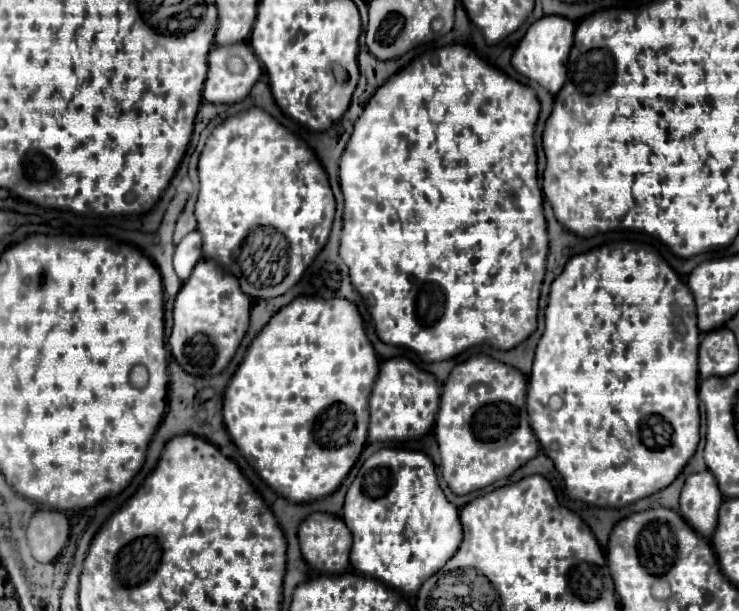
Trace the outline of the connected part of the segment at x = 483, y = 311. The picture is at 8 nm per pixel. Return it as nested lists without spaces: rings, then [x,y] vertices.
[[[450,44],[436,52],[424,54],[396,72],[366,104],[362,116],[354,124],[352,138],[340,158],[340,188],[344,194],[344,228],[340,256],[350,268],[350,280],[354,288],[368,302],[368,310],[374,318],[378,338],[386,344],[408,346],[420,354],[424,362],[450,360],[474,344],[488,342],[498,350],[510,350],[524,342],[536,330],[540,286],[546,272],[548,234],[542,214],[542,192],[536,176],[536,148],[534,126],[538,120],[540,102],[530,86],[524,86],[502,70],[484,62],[472,48],[464,44]]]

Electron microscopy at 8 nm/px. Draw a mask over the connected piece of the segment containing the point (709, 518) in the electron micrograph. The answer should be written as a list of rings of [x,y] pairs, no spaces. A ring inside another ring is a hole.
[[[710,470],[690,474],[686,478],[680,494],[680,514],[706,540],[714,534],[720,504],[722,494]]]

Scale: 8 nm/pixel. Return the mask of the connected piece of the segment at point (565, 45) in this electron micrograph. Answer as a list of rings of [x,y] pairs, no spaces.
[[[544,16],[538,22],[534,22],[528,28],[526,36],[520,40],[520,44],[512,56],[512,66],[526,78],[544,86],[550,94],[556,94],[566,80],[564,64],[568,60],[572,40],[574,40],[574,22],[572,20],[562,18],[562,16]]]

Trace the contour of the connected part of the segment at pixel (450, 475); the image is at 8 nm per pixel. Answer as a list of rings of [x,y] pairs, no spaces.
[[[488,354],[472,356],[470,360],[454,366],[454,370],[442,386],[434,434],[442,456],[442,478],[454,494],[468,494],[472,490],[486,488],[496,480],[508,478],[514,470],[518,470],[524,462],[534,458],[540,450],[526,414],[526,376],[520,370],[502,364]]]

